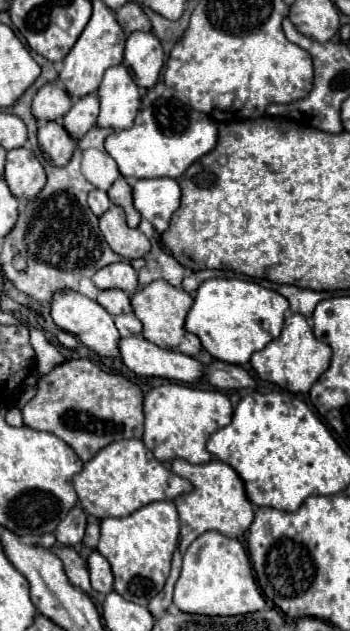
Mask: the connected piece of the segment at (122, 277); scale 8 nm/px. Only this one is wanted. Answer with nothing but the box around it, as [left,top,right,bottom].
[93,261,137,293]

